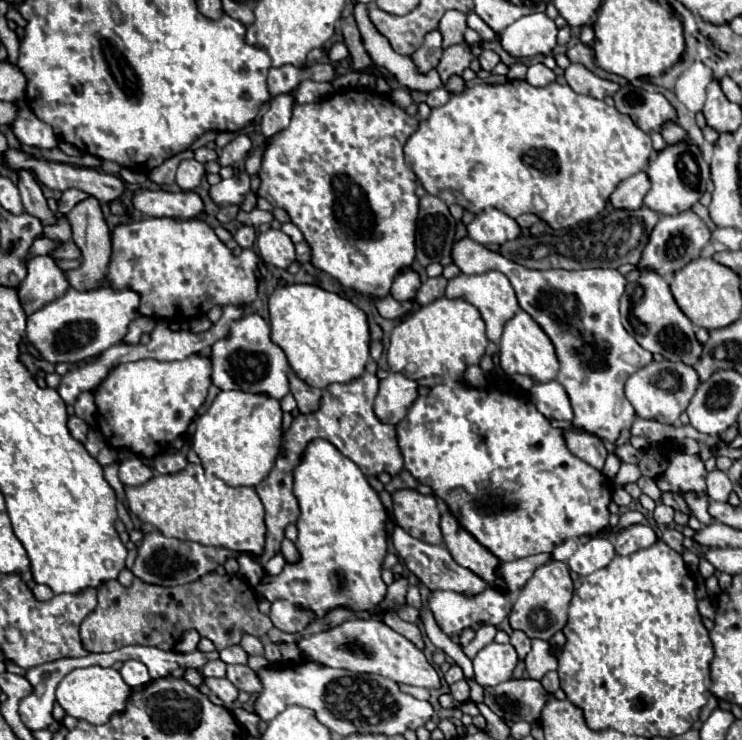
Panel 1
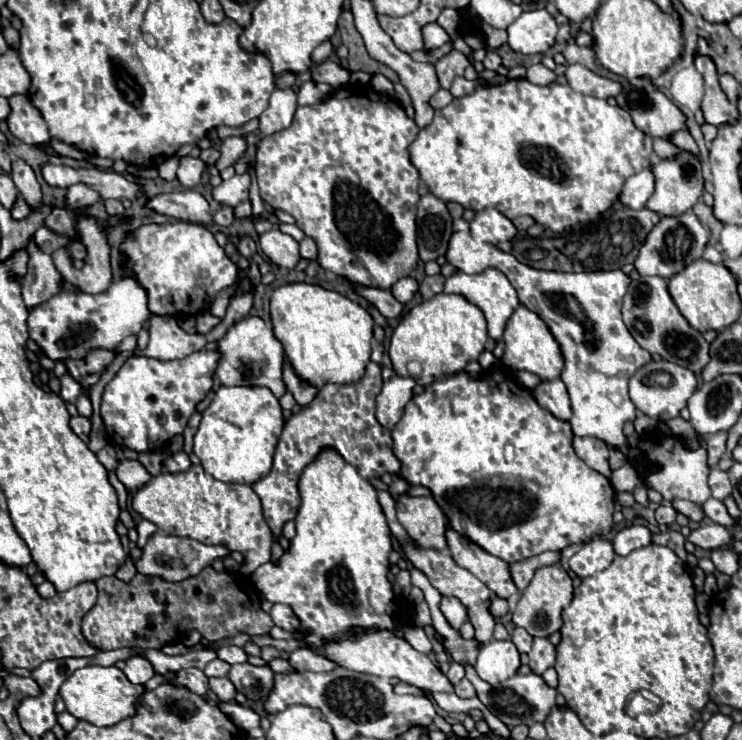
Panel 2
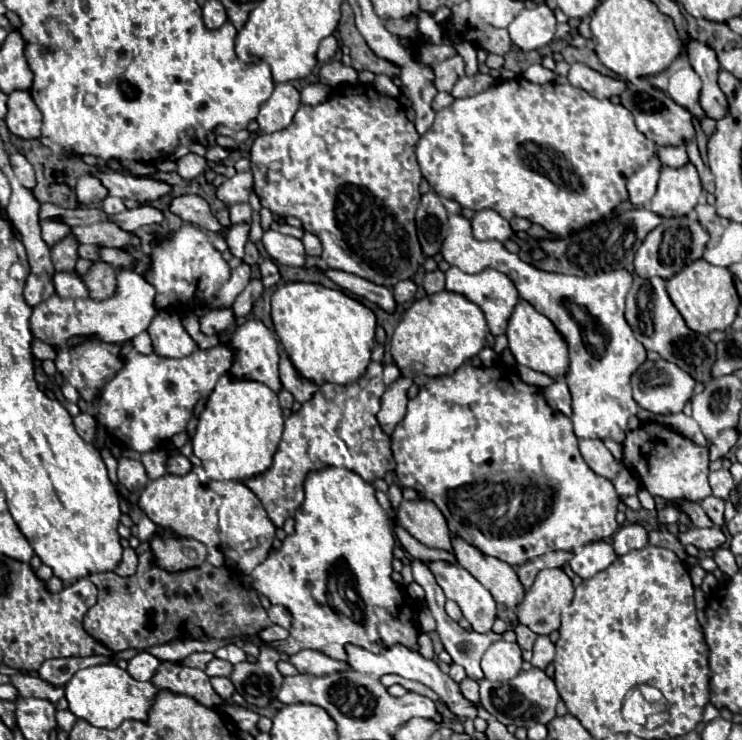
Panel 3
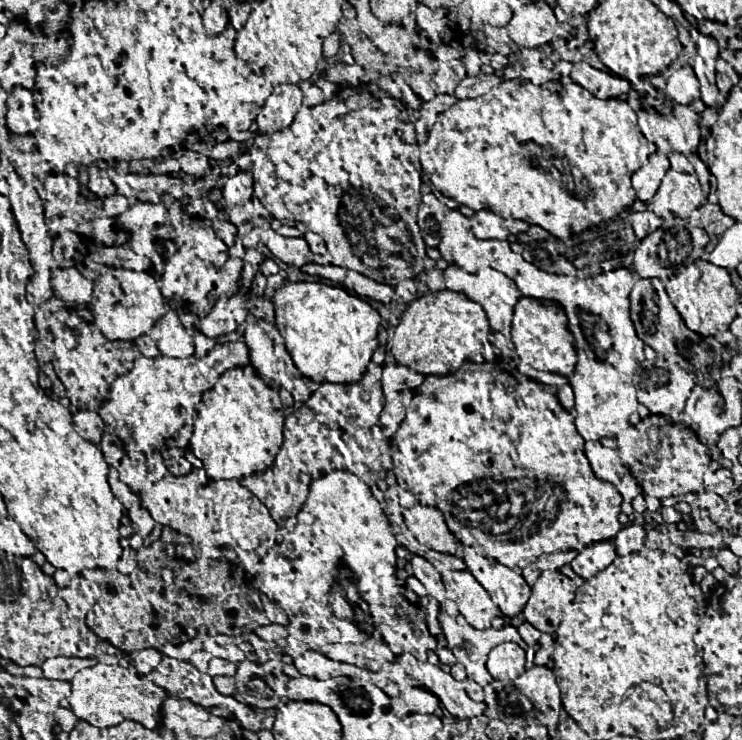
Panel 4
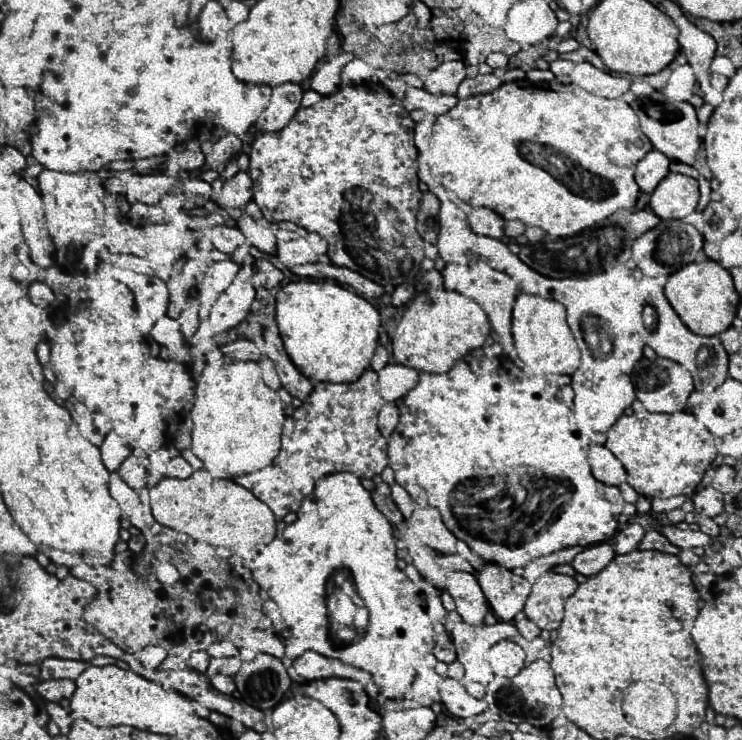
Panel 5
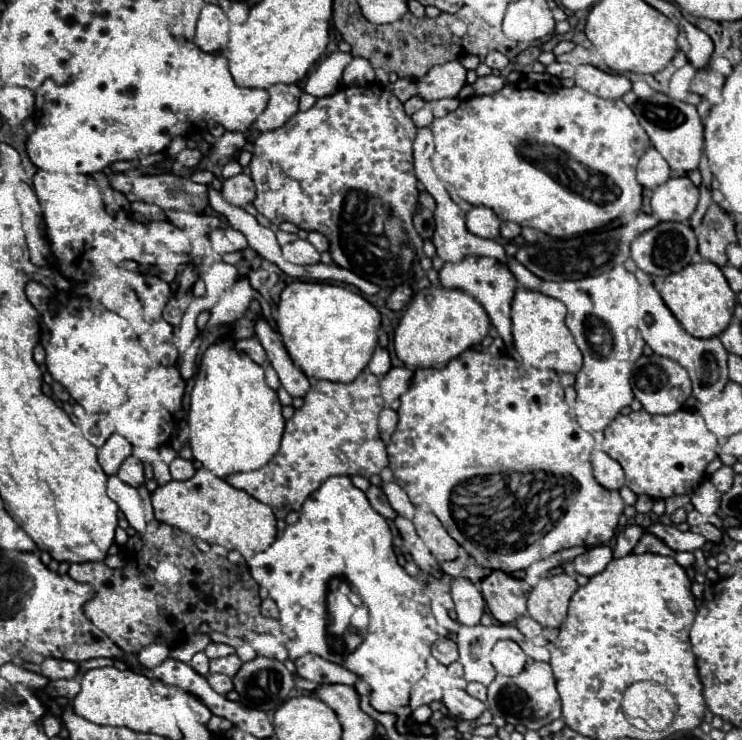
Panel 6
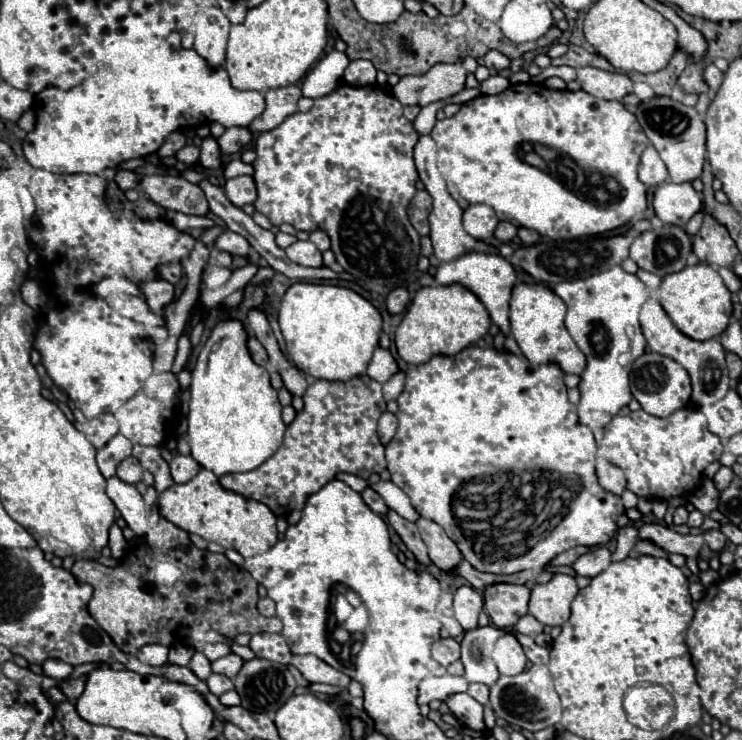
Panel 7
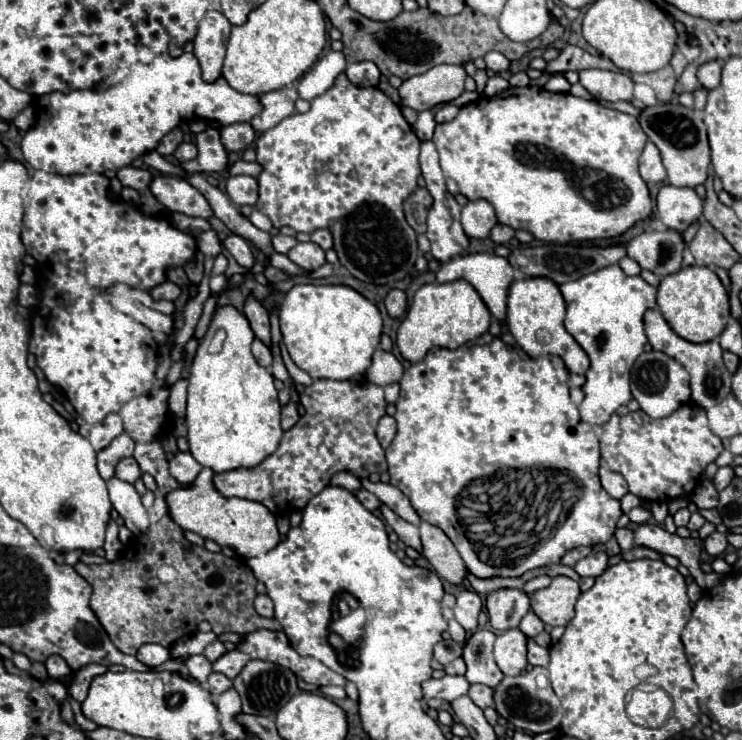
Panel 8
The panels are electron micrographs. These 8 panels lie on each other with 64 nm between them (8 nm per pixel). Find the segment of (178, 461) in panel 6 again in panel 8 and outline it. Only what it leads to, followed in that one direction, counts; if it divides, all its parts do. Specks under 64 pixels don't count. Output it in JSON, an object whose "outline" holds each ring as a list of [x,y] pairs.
{"outline":[[[176,452],[170,458],[170,474],[180,482],[180,484],[188,484],[192,480],[196,480],[196,476],[200,474],[202,466],[194,460],[194,456],[190,452]]]}

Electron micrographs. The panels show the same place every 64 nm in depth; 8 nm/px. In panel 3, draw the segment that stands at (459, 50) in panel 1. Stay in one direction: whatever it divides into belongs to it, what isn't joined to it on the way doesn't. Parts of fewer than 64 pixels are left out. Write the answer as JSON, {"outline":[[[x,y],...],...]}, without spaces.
{"outline":[[[460,56],[448,58],[434,66],[434,84],[440,92],[450,92],[458,78],[464,76],[464,60]]]}

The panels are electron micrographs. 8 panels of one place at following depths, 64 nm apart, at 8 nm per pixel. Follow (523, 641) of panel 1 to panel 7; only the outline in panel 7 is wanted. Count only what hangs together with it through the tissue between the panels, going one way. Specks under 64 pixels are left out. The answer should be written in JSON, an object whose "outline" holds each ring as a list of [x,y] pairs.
{"outline":[[[526,614],[526,616],[522,616],[518,620],[518,624],[514,626],[514,630],[518,630],[520,634],[528,634],[528,636],[534,638],[534,636],[538,636],[544,630],[544,626],[532,614]]]}

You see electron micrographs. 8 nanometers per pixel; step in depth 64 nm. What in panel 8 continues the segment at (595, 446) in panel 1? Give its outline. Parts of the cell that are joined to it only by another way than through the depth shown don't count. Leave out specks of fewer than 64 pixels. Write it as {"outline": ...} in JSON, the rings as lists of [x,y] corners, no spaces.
{"outline":[[[606,466],[600,468],[600,480],[602,480],[604,490],[606,490],[612,498],[620,500],[624,494],[628,494],[628,484],[626,484],[626,480],[624,480],[620,474],[610,472]]]}

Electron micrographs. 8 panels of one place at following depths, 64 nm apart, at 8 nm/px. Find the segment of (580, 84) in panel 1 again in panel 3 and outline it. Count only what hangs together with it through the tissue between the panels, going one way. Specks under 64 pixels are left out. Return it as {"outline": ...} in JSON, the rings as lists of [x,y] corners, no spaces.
{"outline":[[[572,64],[570,72],[568,72],[568,80],[572,86],[586,90],[588,94],[596,96],[596,98],[612,98],[612,96],[620,96],[626,90],[626,82],[618,80],[618,78],[610,78],[604,76],[596,70],[592,70],[586,64]]]}

